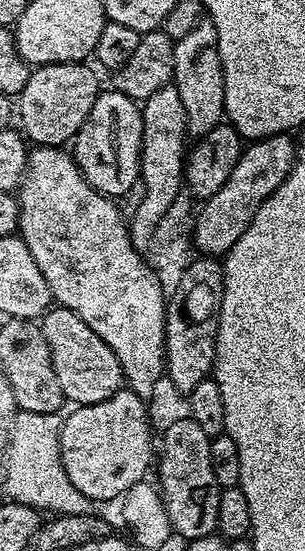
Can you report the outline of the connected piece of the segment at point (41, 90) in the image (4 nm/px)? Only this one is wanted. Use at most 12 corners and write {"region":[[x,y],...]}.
{"region":[[86,62],[45,63],[17,96],[32,144],[74,140],[101,90]]}

